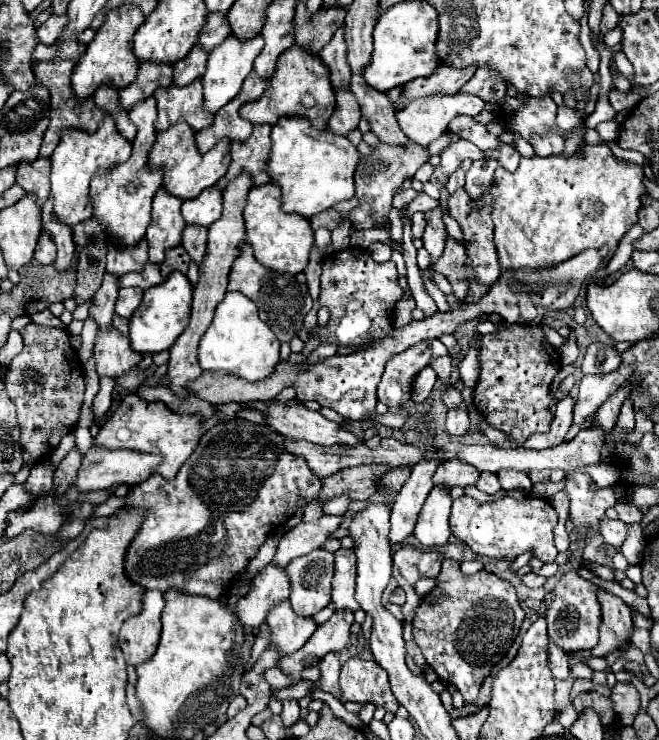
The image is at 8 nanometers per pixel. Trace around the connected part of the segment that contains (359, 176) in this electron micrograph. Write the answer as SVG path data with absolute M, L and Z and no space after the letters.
M410 141L410 145L374 145L374 153L370 157L366 157L366 161L360 161L356 167L356 197L358 197L358 207L350 211L350 221L356 229L374 229L374 223L380 221L384 229L390 229L384 223L384 217L390 213L392 209L392 197L396 193L396 189L410 177L414 177L414 173L430 159L430 153L426 147L422 145L414 145L414 141Z

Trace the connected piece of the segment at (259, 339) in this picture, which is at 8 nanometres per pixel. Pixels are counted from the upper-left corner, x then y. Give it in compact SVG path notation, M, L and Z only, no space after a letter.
M228 293L218 303L214 321L200 341L198 359L200 367L206 371L222 369L246 381L260 381L266 379L274 371L274 365L280 361L280 343L272 329L258 317L258 307L254 301L240 293Z

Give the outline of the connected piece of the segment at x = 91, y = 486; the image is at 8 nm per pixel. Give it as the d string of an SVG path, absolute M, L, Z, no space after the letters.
M92 445L84 455L82 467L76 477L76 487L80 491L102 491L116 485L138 485L146 481L160 463L162 457L154 457L150 453L134 453L132 449L98 449L96 445Z

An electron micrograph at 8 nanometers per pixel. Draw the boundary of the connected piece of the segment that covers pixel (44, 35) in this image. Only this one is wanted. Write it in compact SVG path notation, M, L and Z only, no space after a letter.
M50 15L48 21L44 21L38 29L38 39L40 43L46 43L46 45L52 45L56 39L58 39L58 33L62 33L62 25L66 25L66 15L62 17L54 17Z

